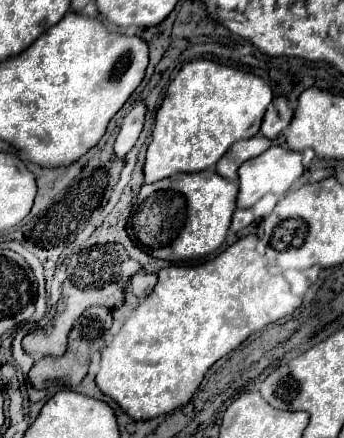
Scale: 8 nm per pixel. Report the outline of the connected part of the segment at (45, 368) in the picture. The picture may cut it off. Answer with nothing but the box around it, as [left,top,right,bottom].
[29,307,111,389]

